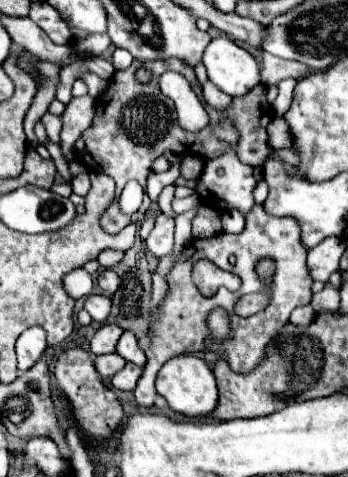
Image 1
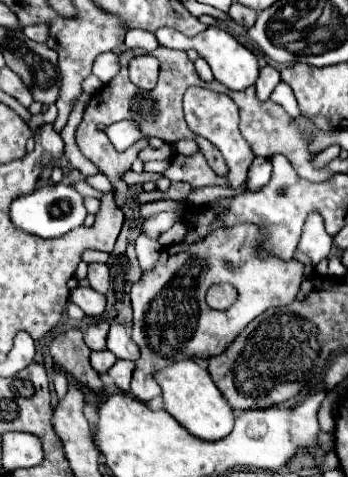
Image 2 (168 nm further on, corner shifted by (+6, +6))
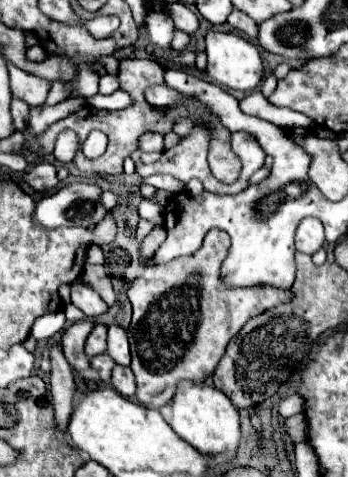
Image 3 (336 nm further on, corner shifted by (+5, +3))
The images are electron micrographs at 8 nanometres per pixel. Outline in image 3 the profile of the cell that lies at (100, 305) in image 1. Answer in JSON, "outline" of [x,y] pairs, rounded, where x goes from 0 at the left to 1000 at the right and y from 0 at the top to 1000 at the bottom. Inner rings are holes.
{"outline":[[[201,595],[201,608],[207,608],[207,637],[224,642],[247,662],[270,667],[270,662],[287,662],[310,650],[305,633],[293,633],[293,625],[247,595]]]}

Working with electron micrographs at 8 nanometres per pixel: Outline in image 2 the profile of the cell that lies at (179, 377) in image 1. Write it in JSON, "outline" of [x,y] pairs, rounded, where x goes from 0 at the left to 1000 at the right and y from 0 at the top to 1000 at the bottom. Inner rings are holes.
{"outline":[[[532,753],[532,757],[514,757],[509,765],[486,765],[463,774],[451,782],[451,799],[468,816],[474,857],[520,895],[555,908],[555,916],[583,925],[629,925],[664,908],[675,887],[670,853],[618,811],[606,786],[589,774],[578,774],[555,753]]]}

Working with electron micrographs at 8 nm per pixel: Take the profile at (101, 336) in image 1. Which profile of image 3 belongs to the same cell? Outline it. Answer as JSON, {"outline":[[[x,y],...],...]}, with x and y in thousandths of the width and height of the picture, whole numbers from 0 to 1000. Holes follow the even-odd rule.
{"outline":[[[282,679],[282,683],[259,696],[259,704],[253,704],[253,713],[247,713],[247,742],[253,742],[259,751],[305,738],[305,696],[310,696],[310,688],[293,683],[293,679]]]}

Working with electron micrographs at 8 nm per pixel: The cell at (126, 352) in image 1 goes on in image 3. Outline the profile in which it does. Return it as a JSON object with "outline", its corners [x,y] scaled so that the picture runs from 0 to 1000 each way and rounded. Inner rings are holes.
{"outline":[[[316,683],[310,688],[310,734],[305,734],[333,763],[374,767],[374,721],[362,692],[345,683]]]}

